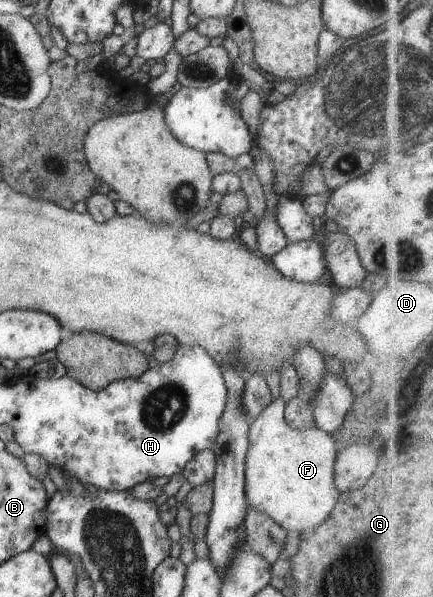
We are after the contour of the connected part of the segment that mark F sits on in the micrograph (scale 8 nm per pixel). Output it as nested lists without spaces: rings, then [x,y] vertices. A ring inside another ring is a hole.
[[[280,396],[268,403],[248,427],[248,447],[244,457],[244,499],[247,507],[264,513],[280,527],[296,533],[314,529],[330,515],[338,501],[338,489],[334,485],[334,461],[337,456],[334,439],[316,427],[297,430],[284,421],[284,399]]]

